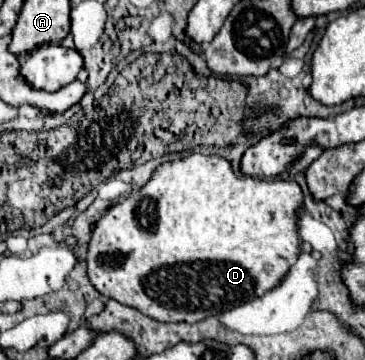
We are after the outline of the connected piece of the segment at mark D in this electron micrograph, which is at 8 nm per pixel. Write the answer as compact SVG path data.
M193 152L181 160L165 162L161 166L157 166L151 180L137 194L131 194L131 196L115 202L107 210L107 214L95 224L91 242L89 242L89 252L87 252L87 276L89 276L91 284L103 296L113 296L117 302L137 308L139 312L143 312L159 322L189 322L189 324L201 322L209 316L223 314L227 310L233 310L239 304L261 298L263 294L271 292L285 280L285 276L289 274L289 270L293 268L293 264L297 262L297 258L301 254L301 236L299 236L297 222L303 216L303 198L305 198L303 190L295 180L281 180L281 178L261 180L261 178L253 178L253 176L235 174L231 162L227 162L225 158L221 158L217 154L205 156L205 154Z

